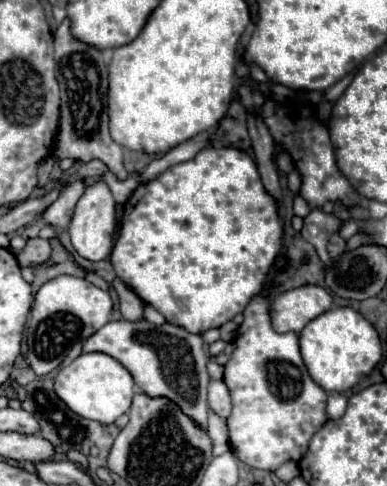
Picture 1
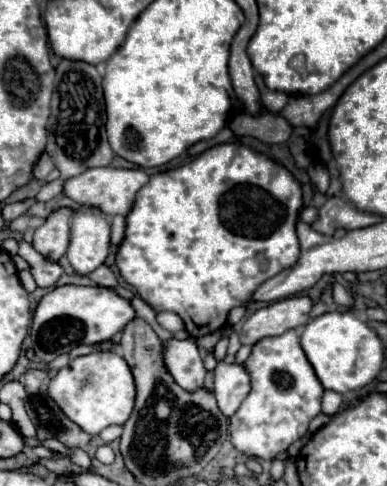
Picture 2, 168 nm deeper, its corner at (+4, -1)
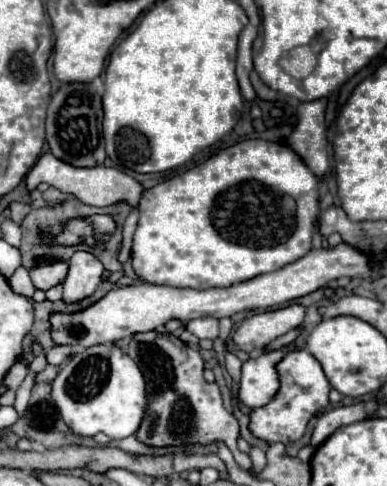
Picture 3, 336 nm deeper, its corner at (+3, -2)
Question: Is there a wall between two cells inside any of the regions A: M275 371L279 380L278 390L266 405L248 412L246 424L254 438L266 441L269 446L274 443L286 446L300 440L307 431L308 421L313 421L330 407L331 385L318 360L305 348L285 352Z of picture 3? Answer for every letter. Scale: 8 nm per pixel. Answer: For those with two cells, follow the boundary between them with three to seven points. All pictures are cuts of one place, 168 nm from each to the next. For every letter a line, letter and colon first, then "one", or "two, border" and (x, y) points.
A: one

